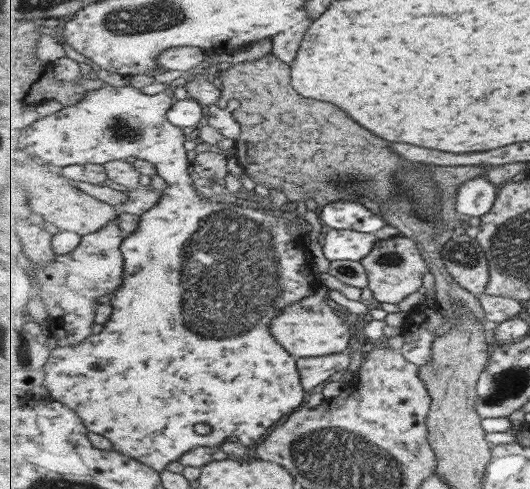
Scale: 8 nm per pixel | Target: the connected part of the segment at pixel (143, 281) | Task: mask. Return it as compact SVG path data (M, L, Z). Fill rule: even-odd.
M106 85L101 89L87 91L83 99L51 115L35 116L21 121L21 146L22 153L25 155L36 156L42 159L44 163L55 168L81 164L105 165L113 160L126 160L128 156L134 156L150 161L155 166L157 174L168 185L160 192L159 203L141 217L138 228L130 236L127 236L120 246L126 264L124 283L118 290L114 291L114 294L109 296L110 304L114 306L114 314L106 324L104 332L102 334L92 333L88 340L84 339L77 345L56 347L44 355L46 363L43 380L52 400L63 402L68 408L75 410L79 417L83 418L88 430L92 430L96 434L102 434L108 440L112 440L112 444L114 444L112 450L135 458L160 473L168 469L172 462L178 461L189 450L199 446L210 446L216 450L230 436L236 436L246 447L252 449L252 444L258 444L258 440L262 440L268 434L268 430L272 426L276 426L278 420L284 418L284 414L292 414L306 400L305 388L302 388L300 370L296 362L297 357L290 356L276 342L276 338L270 334L270 322L272 322L274 316L278 316L280 310L284 310L288 306L294 306L294 304L302 302L304 298L310 298L317 293L315 290L316 281L312 281L304 271L304 266L308 262L313 262L313 259L308 246L306 247L303 244L303 236L299 234L299 231L310 234L310 228L303 220L299 225L296 225L296 222L280 220L280 218L272 216L270 212L268 214L260 212L260 209L250 210L250 208L240 208L240 205L234 203L212 202L208 200L208 196L202 196L196 190L191 177L190 162L186 158L186 148L184 148L186 136L182 132L182 127L176 126L167 117L169 110L175 105L176 101L175 97L168 92L150 95L140 92L139 88L130 85L118 87ZM200 222L202 222L206 232L196 232L200 228ZM200 422L212 427L208 435L200 435L194 432L196 424L200 424Z

